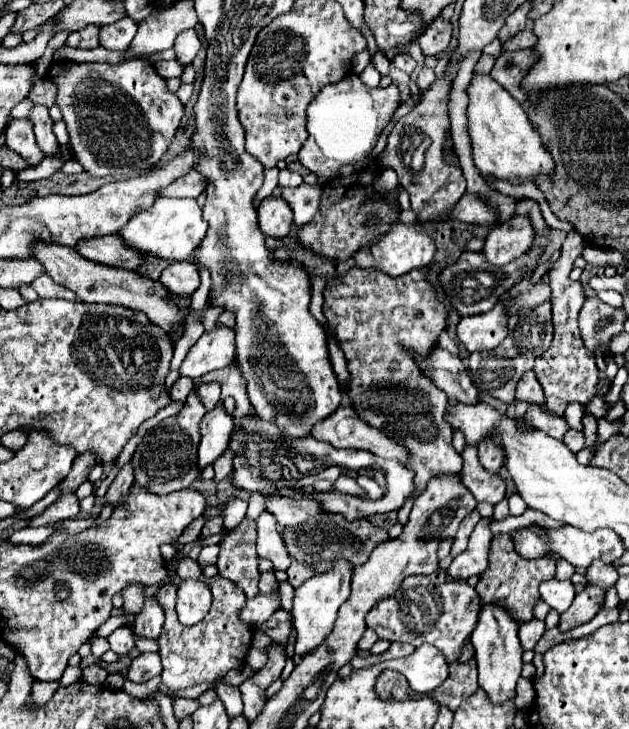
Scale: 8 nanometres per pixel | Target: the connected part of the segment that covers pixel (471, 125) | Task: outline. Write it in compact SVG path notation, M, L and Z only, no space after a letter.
M474 75L472 83L468 87L468 133L472 137L472 151L474 151L474 163L480 169L482 177L494 177L508 181L512 185L524 185L526 181L536 183L538 177L550 177L554 173L554 161L548 149L544 149L544 143L540 141L540 135L528 121L528 115L524 107L508 93L504 91L490 75Z

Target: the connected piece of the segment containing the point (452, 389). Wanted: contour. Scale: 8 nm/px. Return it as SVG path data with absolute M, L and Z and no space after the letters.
M434 347L432 355L422 357L422 361L418 363L424 375L428 375L440 389L446 391L450 401L460 401L466 405L478 401L478 391L468 377L468 371L460 357L454 357L450 351Z

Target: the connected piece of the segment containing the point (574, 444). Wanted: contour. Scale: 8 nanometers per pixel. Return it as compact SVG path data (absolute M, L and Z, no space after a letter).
M566 431L566 435L564 435L564 439L562 439L566 445L568 445L568 449L570 451L574 451L574 453L578 453L580 449L584 449L584 435L580 433L580 431Z

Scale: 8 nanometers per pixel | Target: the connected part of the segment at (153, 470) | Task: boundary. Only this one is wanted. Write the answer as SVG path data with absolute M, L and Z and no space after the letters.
M190 393L186 399L184 409L170 417L160 421L154 429L146 431L142 441L136 447L136 453L132 455L132 467L134 467L134 483L142 485L150 493L166 495L172 491L188 489L194 479L200 477L200 467L196 467L196 449L200 445L200 429L198 423L204 417L206 409L200 403L198 395Z

